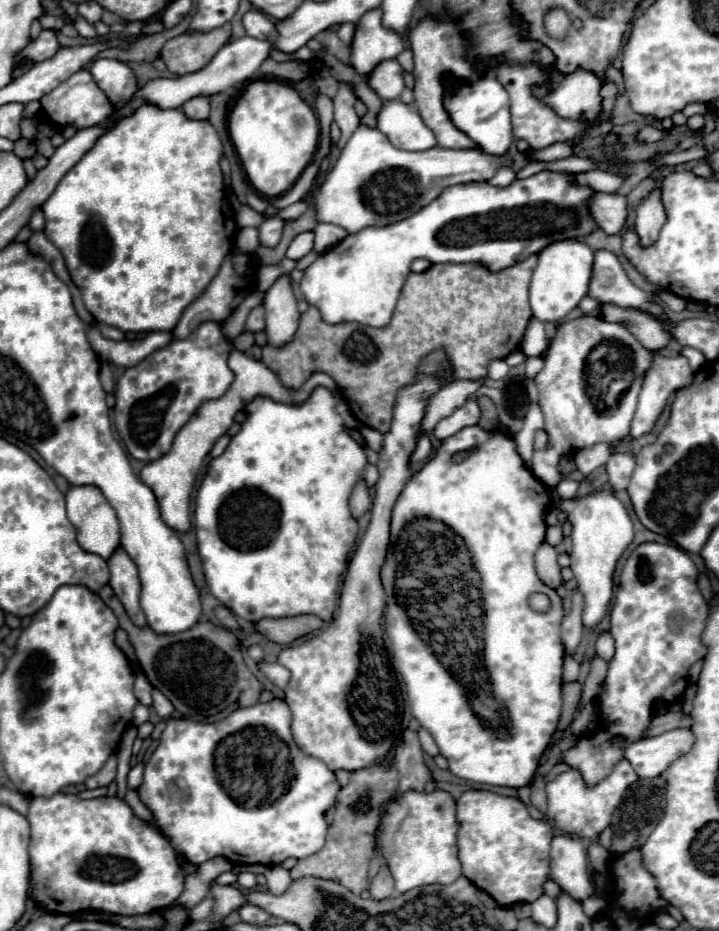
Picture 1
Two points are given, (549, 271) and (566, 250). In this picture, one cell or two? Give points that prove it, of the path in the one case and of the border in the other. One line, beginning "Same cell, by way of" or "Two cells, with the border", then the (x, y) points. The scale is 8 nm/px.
Same cell, by way of (560, 263)

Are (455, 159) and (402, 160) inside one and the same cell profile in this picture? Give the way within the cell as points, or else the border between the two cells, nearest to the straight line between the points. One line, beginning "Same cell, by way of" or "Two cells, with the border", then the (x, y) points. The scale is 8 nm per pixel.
Same cell, by way of (450, 161)

